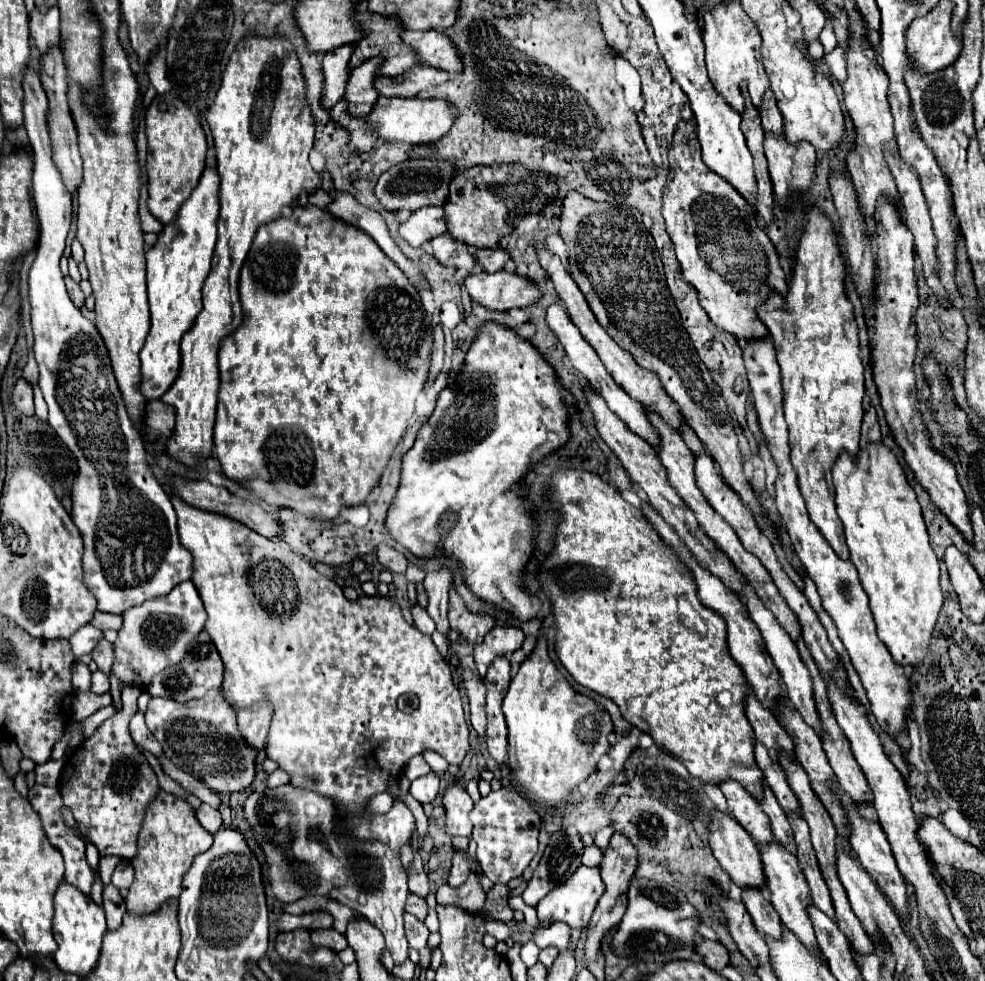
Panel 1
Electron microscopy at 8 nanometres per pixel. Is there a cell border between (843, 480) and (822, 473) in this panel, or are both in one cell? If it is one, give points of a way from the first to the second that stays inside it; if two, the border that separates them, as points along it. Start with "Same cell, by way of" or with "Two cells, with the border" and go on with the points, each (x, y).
Two cells, with the border (849, 560), (849, 549), (845, 540), (843, 523), (837, 514), (832, 469), (843, 452), (848, 452), (856, 459), (862, 447)

